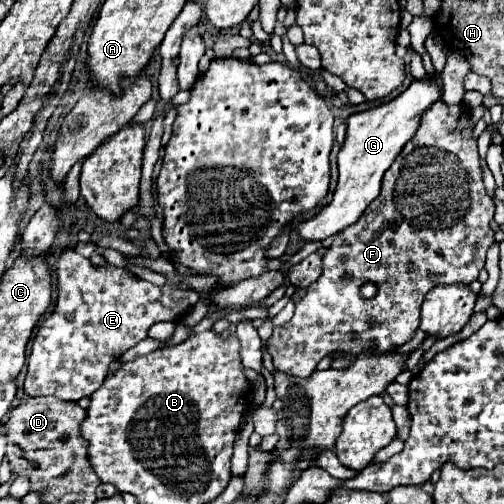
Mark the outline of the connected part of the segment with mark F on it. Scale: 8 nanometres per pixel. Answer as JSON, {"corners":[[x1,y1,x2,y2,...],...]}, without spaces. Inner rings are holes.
{"corners":[[440,99,430,105,422,117,420,117,420,127,416,131,416,135,404,145,402,153,396,157,396,161,390,165,390,169,384,173,384,181,382,181,382,193,368,205,368,209,364,211,364,215,350,227,346,227,344,231,340,231,334,239,334,243,328,247,328,251,322,255,322,275,306,289,306,295,296,303,296,313,294,317,284,325,284,327,276,327,272,337,268,339,268,351,274,359,274,367,282,373,294,375,294,377,310,377,312,371,316,369,316,365,320,363,320,359,324,359,326,355,340,351,340,353,348,353,348,355,358,355,364,349,372,349,372,351,390,351,396,349,400,345,404,345,406,341,412,339,414,331,420,325,420,307,424,301,424,295,442,283,472,283,474,279,478,279,480,269,484,267,484,259,486,259,486,251,490,249,490,245,494,243,494,231,490,227,490,221,494,217,494,201,492,197,486,193,484,183,482,183,482,169,478,163,478,147,476,141,472,139,472,129,474,123,470,119,468,107,466,105,444,105],[364,283,374,283,376,285,376,295,372,299,364,299,360,295,360,287]]}

